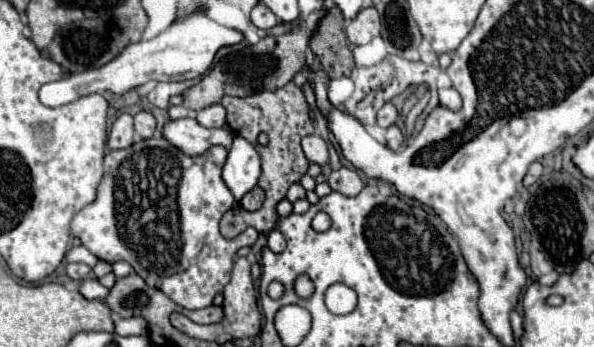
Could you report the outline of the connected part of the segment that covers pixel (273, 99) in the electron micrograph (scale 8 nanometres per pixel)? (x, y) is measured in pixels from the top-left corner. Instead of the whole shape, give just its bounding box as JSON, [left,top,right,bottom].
[221,81,313,237]

